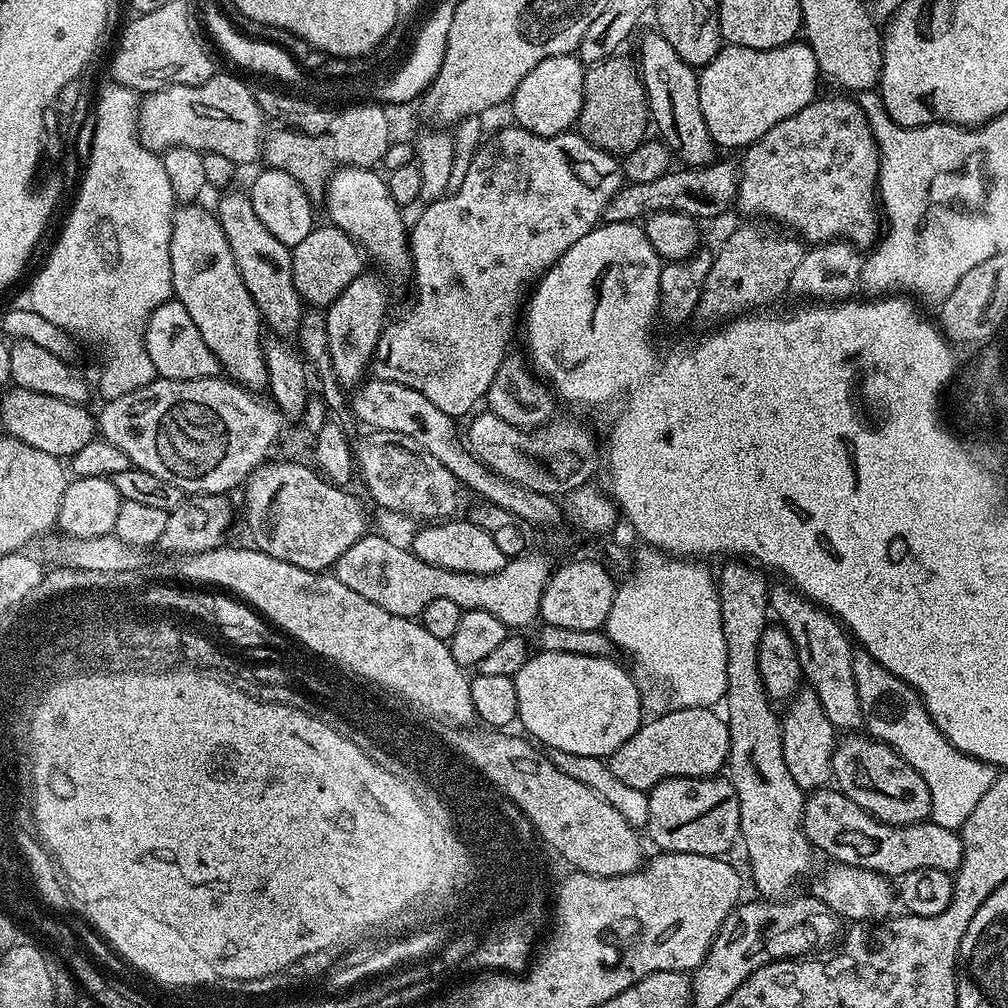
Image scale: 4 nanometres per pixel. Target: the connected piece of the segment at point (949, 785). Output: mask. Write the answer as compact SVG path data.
M853 651L852 672L854 673L854 682L858 686L858 702L862 706L867 735L881 740L884 744L889 744L899 756L906 758L906 762L910 762L910 766L914 766L914 770L918 770L918 774L922 774L922 782L926 782L926 786L930 786L931 823L959 830L966 822L966 818L970 818L970 814L974 814L974 806L978 806L978 802L982 802L982 794L986 794L986 790L990 790L990 786L994 786L998 775L997 769L993 768L991 764L982 762L955 748L942 734L942 730L938 730L938 726L934 726L930 714L924 709L924 703L921 702L919 694L909 684L902 682L894 674L890 674L890 670L883 668L869 652Z

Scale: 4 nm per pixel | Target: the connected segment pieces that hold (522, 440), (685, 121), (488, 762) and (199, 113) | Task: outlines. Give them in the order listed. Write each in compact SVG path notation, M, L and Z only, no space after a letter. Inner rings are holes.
M484 410L481 416L475 416L473 415L467 421L469 422L468 436L466 432L468 451L472 452L474 458L482 461L490 470L494 470L494 474L510 482L518 482L518 486L526 486L538 494L560 498L560 495L563 497L565 494L571 494L575 488L585 487L591 481L588 479L596 472L596 440L592 437L591 430L580 420L553 418L547 424L528 431L498 418L490 410Z
M651 30L640 40L638 71L644 83L651 123L658 131L659 139L672 149L675 159L689 168L700 168L717 159L718 146L712 140L702 118L702 102L698 102L700 77L697 69L678 58L678 50L666 42L658 30Z
M456 730L452 736L452 744L457 753L493 789L499 790L505 797L513 802L523 812L526 819L535 829L535 835L547 847L553 845L560 848L564 855L569 856L571 867L577 872L585 872L587 876L621 876L630 874L641 867L640 840L637 829L626 822L610 802L598 798L590 786L578 782L578 778L570 778L570 774L562 774L558 766L554 766L551 755L545 754L531 739L520 736L508 736L504 730L480 730L484 732L468 733L468 730Z
M217 71L205 84L199 84L198 86L170 86L169 88L159 88L157 92L147 93L142 100L142 107L138 117L138 127L140 130L140 140L151 150L151 152L162 154L168 148L177 148L184 144L190 150L194 150L201 154L206 152L223 154L225 158L230 158L230 162L234 162L238 166L244 166L244 164L252 164L255 160L259 161L261 159L264 137L266 135L266 123L264 124L264 121L266 121L266 115L257 100L257 93L253 90L251 92L238 77L231 76L228 72Z

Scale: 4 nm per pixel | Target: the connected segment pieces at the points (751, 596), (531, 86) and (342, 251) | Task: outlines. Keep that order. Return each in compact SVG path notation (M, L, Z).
M728 562L718 572L718 591L720 594L720 613L722 614L722 634L726 634L726 678L728 694L726 719L730 730L730 754L726 765L727 775L738 794L740 807L740 840L744 852L748 855L748 864L752 867L752 880L761 897L779 900L793 891L792 887L803 876L811 877L812 856L814 849L804 833L804 805L806 792L790 778L786 767L786 758L782 758L782 734L780 733L781 717L775 712L774 702L768 696L762 674L758 674L758 642L766 627L764 619L770 616L768 606L769 581L764 581L765 573L748 562Z
M575 55L546 58L518 82L510 101L517 125L539 136L553 136L569 131L579 121L584 97L585 65Z
M313 227L302 242L291 245L294 286L301 301L316 310L327 309L334 298L338 298L338 294L342 294L342 290L346 290L346 286L350 286L350 282L361 276L366 268L366 256L360 245L355 244L341 228L327 227Z

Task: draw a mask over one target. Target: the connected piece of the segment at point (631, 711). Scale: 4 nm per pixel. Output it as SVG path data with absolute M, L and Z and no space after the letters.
M537 651L531 655L514 678L518 690L518 720L521 725L524 723L523 731L548 750L557 748L566 750L566 754L586 754L601 758L614 755L637 732L642 723L641 685L631 671L628 673L622 665L615 664L614 661L615 659L607 656L561 652Z

